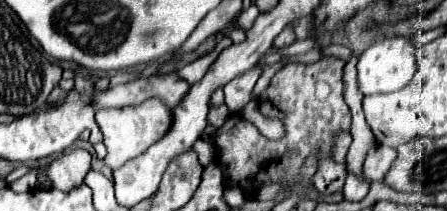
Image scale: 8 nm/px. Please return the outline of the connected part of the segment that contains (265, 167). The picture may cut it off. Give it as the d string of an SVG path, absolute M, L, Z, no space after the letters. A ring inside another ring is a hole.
M329 57L329 59L321 59L317 63L305 65L305 63L287 63L283 69L279 69L269 87L265 89L265 93L259 99L261 105L261 113L265 117L279 117L285 127L287 127L287 135L279 141L271 141L267 137L263 137L255 125L251 125L249 121L245 121L241 115L229 115L229 119L225 121L225 125L219 129L217 133L217 147L219 147L219 163L221 169L225 173L227 185L231 187L243 187L243 189L259 189L267 183L275 183L275 181L287 181L293 179L299 173L299 167L303 163L303 159L319 145L321 147L321 157L331 157L331 139L337 131L349 131L351 125L351 111L347 107L347 103L343 101L343 59L337 57Z

